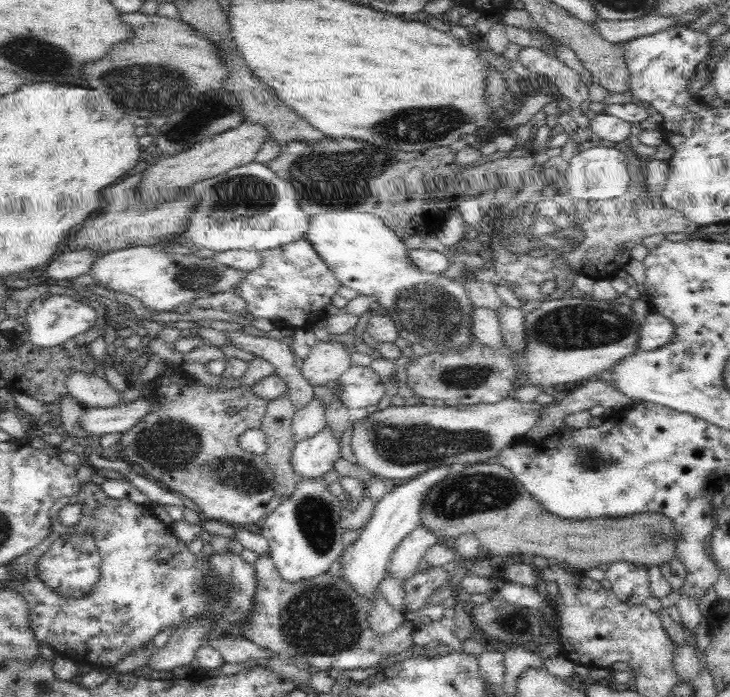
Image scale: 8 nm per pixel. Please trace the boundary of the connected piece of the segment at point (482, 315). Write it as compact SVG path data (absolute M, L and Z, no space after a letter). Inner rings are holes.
M474 307L471 319L471 333L480 343L494 347L494 349L504 343L496 311L484 307Z

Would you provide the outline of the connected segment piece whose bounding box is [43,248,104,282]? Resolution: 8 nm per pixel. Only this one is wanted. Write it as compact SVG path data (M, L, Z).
M87 248L84 250L66 251L51 260L44 266L44 276L52 280L66 280L66 278L76 278L81 274L87 274L104 252L91 252Z

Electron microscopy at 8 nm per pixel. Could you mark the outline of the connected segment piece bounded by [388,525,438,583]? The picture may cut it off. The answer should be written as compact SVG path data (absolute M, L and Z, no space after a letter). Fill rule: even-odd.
M424 525L418 526L413 532L410 532L394 549L390 557L388 568L392 578L403 583L408 582L416 572L419 572L420 560L437 542L437 538Z

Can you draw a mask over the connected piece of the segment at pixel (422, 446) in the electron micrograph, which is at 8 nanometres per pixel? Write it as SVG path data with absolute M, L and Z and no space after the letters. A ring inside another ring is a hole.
M509 397L495 404L389 406L352 421L352 452L356 463L391 484L408 480L435 467L463 467L488 462L540 422L546 405L522 403Z

